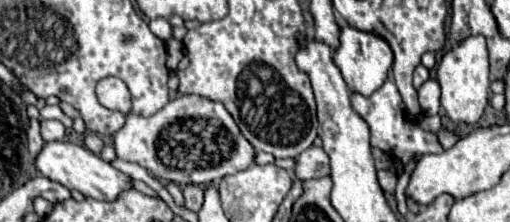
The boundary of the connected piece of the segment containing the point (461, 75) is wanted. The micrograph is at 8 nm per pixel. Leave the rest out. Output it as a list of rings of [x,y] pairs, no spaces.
[[[468,37],[464,43],[456,45],[448,51],[442,61],[438,63],[438,83],[442,89],[442,109],[446,111],[448,119],[454,123],[476,123],[486,105],[490,93],[490,79],[488,79],[488,49],[484,37]]]

